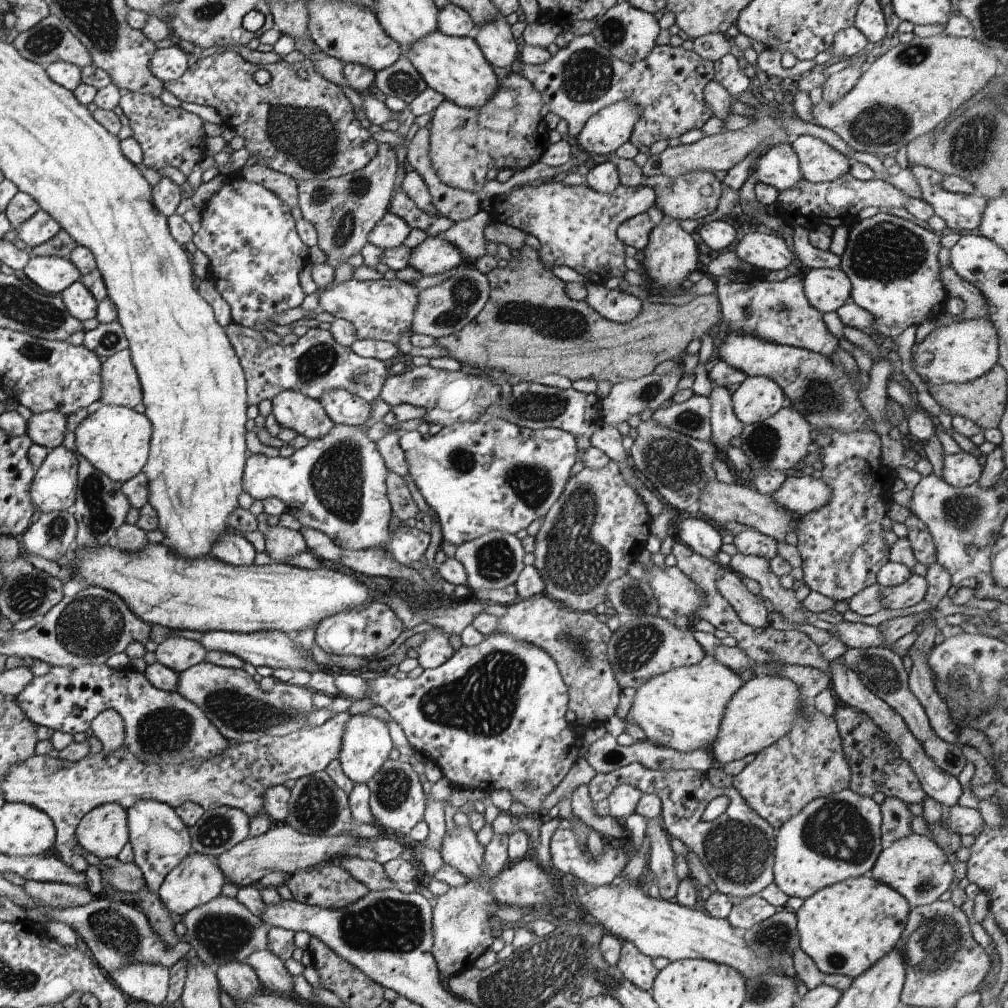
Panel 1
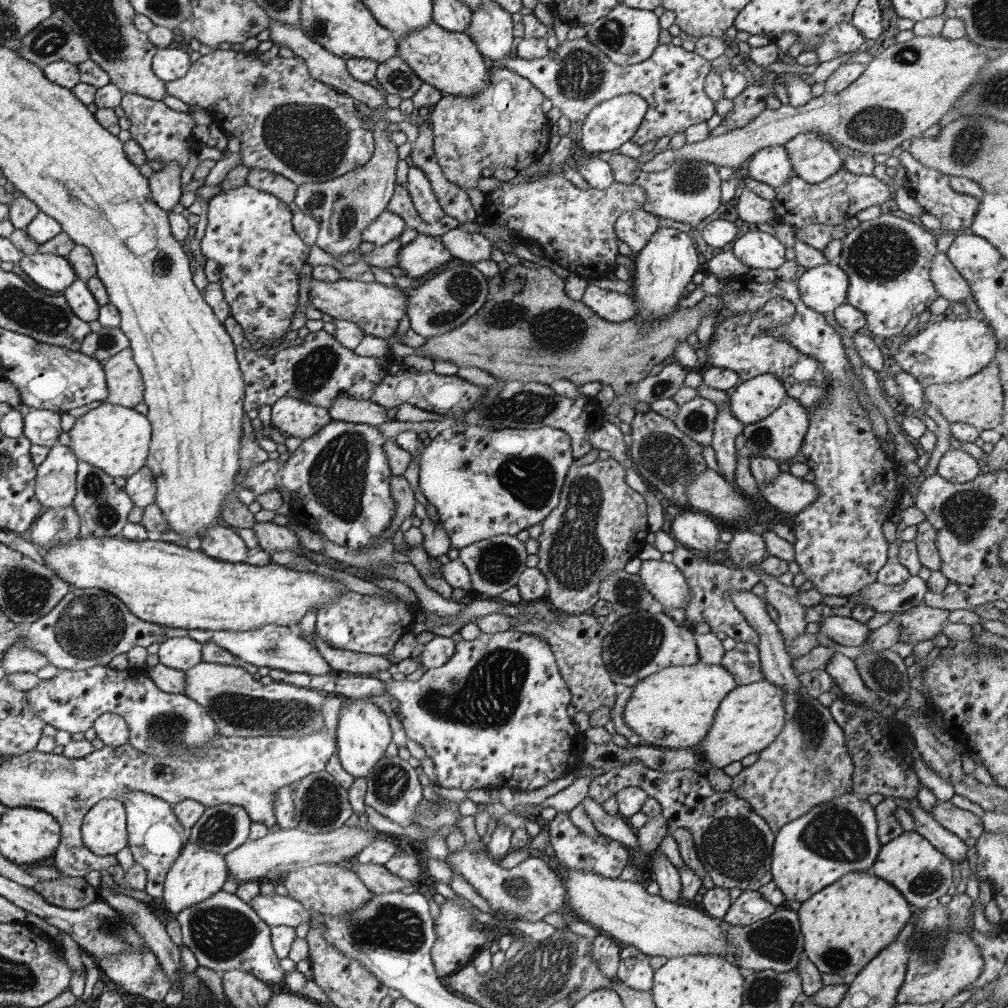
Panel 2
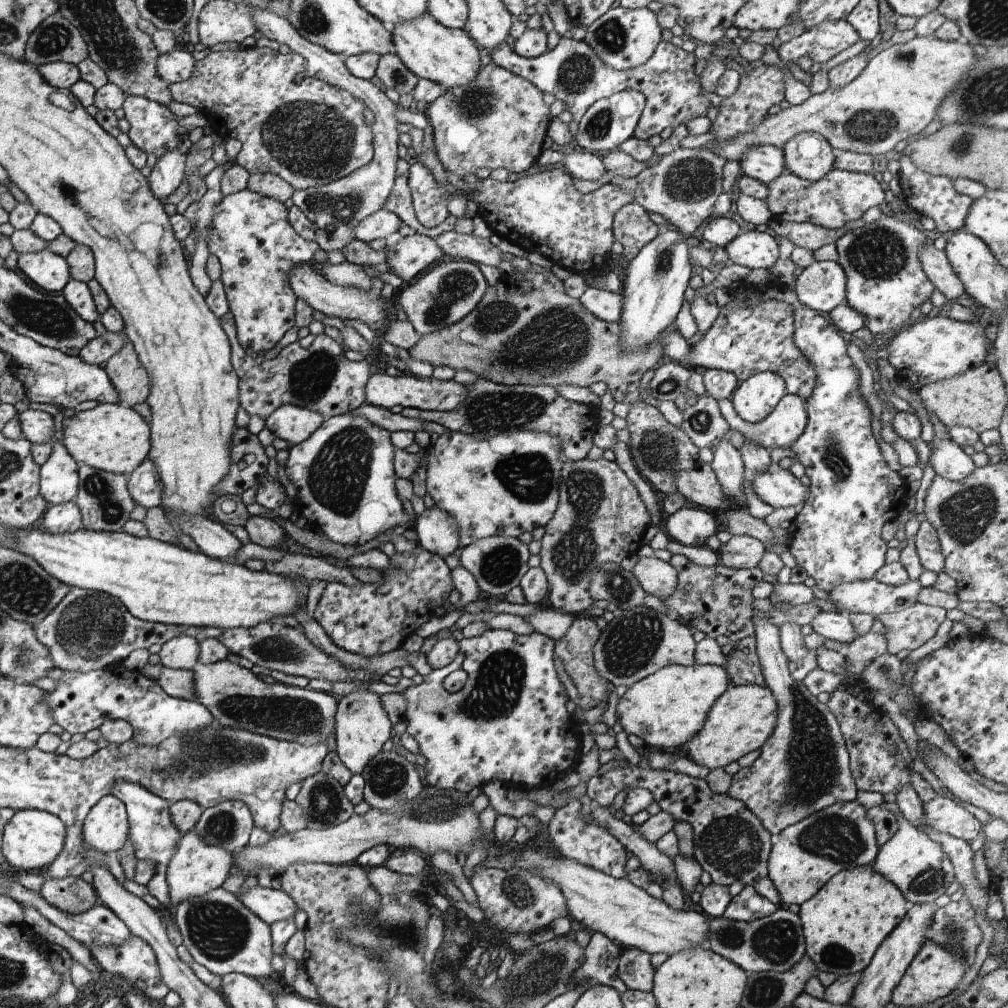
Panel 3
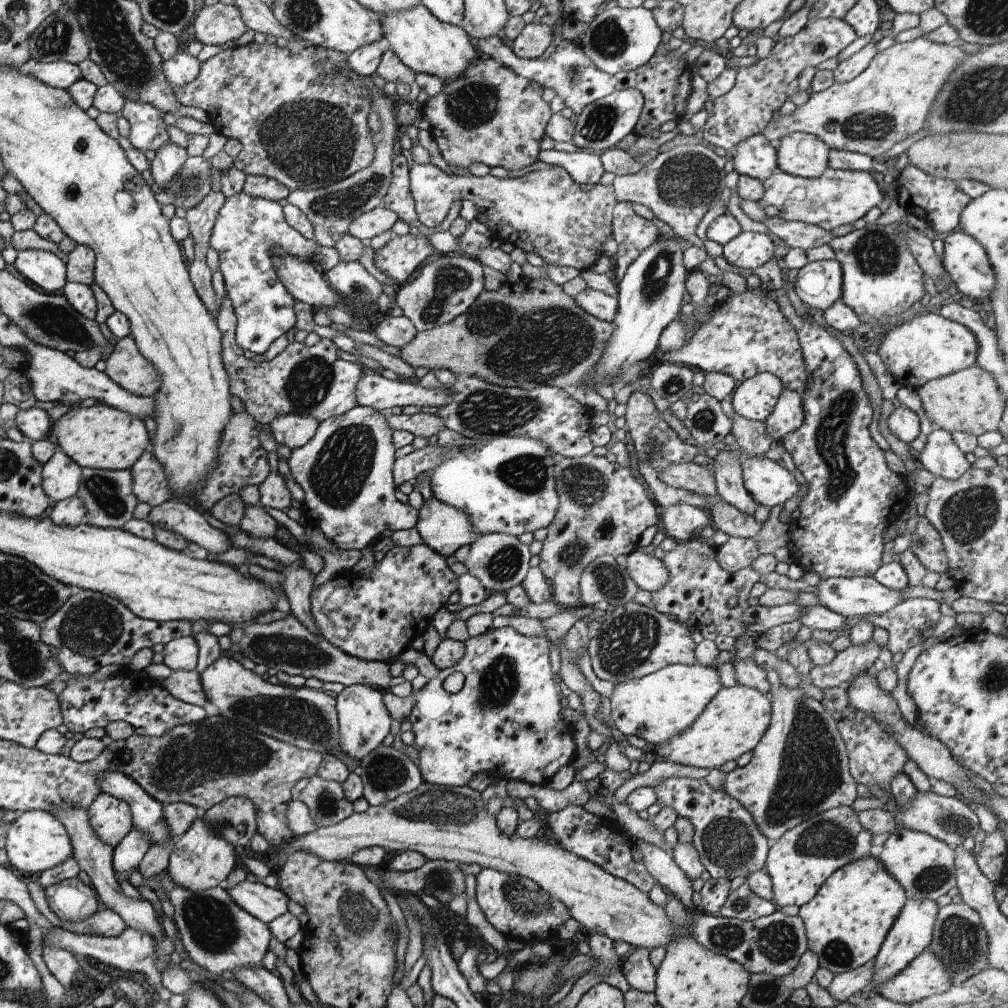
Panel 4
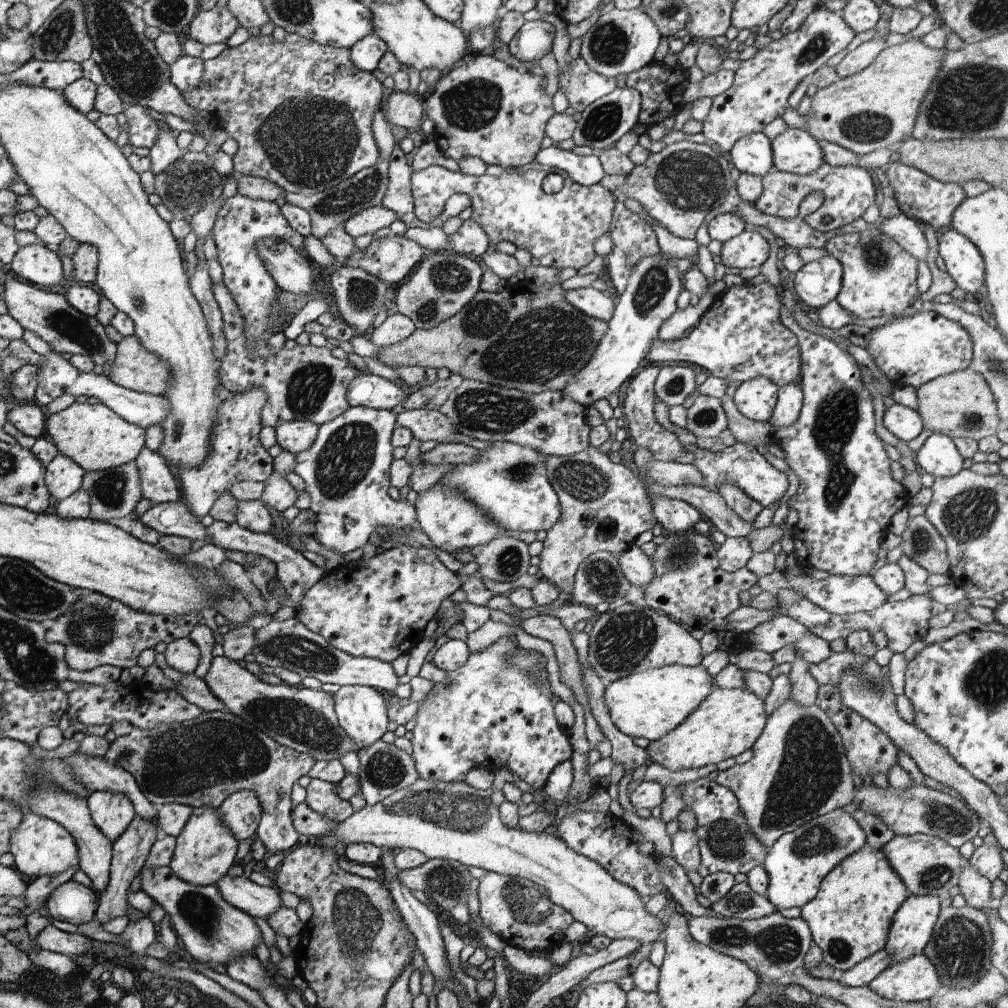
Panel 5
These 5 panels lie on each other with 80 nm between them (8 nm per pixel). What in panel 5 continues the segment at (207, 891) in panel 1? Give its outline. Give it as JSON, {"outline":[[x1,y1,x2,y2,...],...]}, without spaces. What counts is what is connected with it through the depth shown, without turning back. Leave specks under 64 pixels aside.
{"outline":[[194,808,193,818,176,837,170,868,181,880,197,886,217,885,234,866,238,842,228,824,218,816,214,808]]}

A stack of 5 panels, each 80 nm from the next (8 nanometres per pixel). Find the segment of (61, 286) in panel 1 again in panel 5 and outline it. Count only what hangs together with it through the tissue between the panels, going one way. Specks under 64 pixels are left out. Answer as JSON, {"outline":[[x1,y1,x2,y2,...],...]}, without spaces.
{"outline":[[43,244,18,248,6,269,16,278,38,284,40,288,52,288,64,280,64,266,58,254]]}

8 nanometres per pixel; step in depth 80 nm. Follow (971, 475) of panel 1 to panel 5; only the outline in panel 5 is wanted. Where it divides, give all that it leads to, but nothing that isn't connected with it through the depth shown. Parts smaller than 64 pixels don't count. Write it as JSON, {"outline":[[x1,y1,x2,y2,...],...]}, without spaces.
{"outline":[[932,432,914,458,922,470,936,478,954,477,964,470,965,459,958,452,953,438,940,432]]}

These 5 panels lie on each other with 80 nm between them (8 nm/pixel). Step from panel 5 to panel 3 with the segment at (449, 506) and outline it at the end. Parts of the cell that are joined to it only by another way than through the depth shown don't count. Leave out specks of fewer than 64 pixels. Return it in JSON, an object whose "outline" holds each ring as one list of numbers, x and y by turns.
{"outline":[[438,505,425,509,416,517,414,529,418,535,417,544,428,552,445,559,459,547,459,526,453,516]]}

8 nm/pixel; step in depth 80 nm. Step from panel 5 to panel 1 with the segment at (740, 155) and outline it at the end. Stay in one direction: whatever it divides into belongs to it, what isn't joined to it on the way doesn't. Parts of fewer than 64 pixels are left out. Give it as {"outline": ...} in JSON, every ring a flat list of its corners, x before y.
{"outline":[[790,142,764,150,756,159,752,170,758,181,779,191,793,187,803,178,798,157]]}

